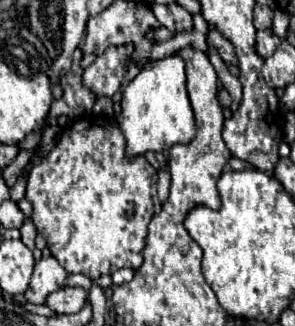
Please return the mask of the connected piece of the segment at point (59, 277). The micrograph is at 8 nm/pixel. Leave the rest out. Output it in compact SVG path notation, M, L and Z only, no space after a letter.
M42 257L42 261L36 263L30 285L24 293L28 303L44 305L48 295L66 287L68 273L60 267L60 263L54 257Z

